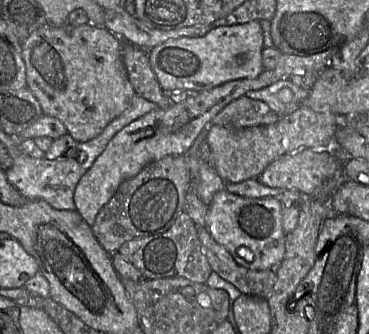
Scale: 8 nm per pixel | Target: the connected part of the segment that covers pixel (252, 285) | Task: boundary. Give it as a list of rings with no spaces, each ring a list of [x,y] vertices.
[[[197,227],[197,236],[211,270],[242,294],[267,298],[276,280],[275,270],[251,270],[238,265],[231,254],[211,237],[206,227]]]

